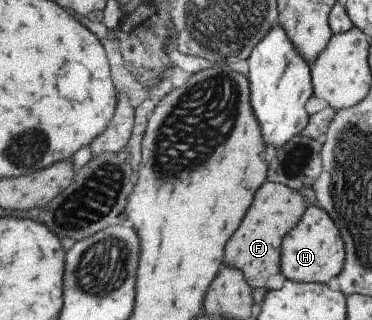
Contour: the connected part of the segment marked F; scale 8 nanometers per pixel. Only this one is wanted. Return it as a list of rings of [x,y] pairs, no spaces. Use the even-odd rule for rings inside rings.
[[[269,181],[262,184],[259,196],[255,196],[255,204],[251,204],[251,212],[247,212],[239,232],[235,232],[231,244],[227,244],[227,266],[239,268],[247,276],[251,288],[263,288],[269,276],[279,272],[280,244],[285,234],[299,222],[303,210],[303,198],[295,189]]]

